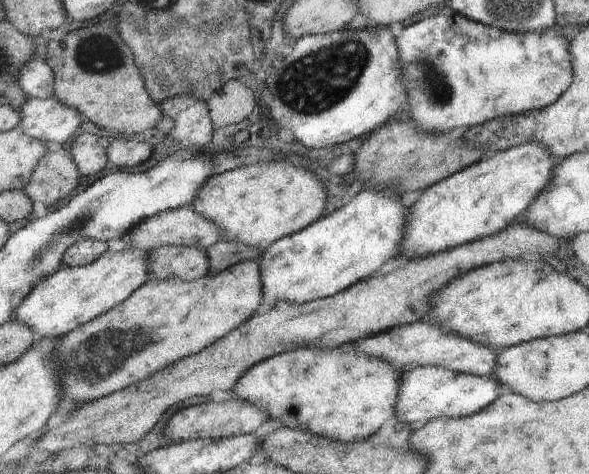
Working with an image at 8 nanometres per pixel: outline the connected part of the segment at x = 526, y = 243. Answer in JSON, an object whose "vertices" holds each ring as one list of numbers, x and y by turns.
{"vertices":[[515,220,515,222,507,226,505,233,503,232,501,234,502,236,496,236,498,234,462,244,460,247,455,247,442,253,411,259,403,268,391,271,381,277,371,278,367,281,361,280,361,282,353,285,351,288,332,297,319,299,305,305,279,301,269,312,253,315,251,319,247,319,235,331,231,331,223,339,219,339,219,342,213,343,197,354,169,365,167,368,156,372,153,376,146,378,139,384,128,386,123,390,101,398,101,400,89,401,85,404,77,405,80,407,78,412,72,412,69,418,61,422,58,427,47,431,47,434,41,438,35,437,32,442,35,448,47,450,47,452,51,452,53,455,81,445,93,447,95,445,118,445,139,442,155,428,155,424,159,422,159,418,171,406,177,406,177,404,181,404,185,400,191,400,191,398,197,398,197,396,209,396,215,390,223,390,223,392,227,392,227,390,233,391,244,374,250,368,255,367,256,364,262,363,264,360,295,349,300,349,301,347,336,349,337,347,343,347,367,337,374,337,382,332,391,331,397,327,416,323,421,318,425,318,429,310,431,310,431,302,429,300,431,300,432,296,429,296,429,294,431,292,435,292,436,294,437,291,447,286,457,275,501,259,519,258,526,252,533,255,554,255,555,251,565,247,565,242,561,239,556,239,539,232,536,228,521,223,520,220]]}

